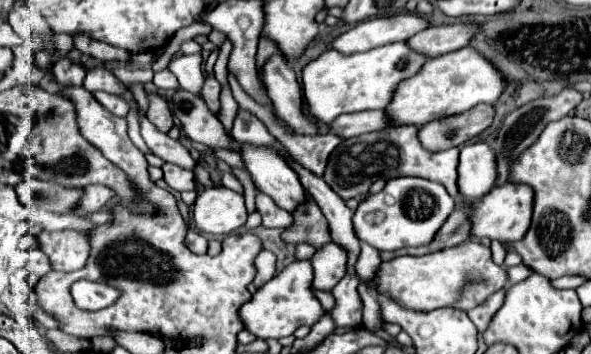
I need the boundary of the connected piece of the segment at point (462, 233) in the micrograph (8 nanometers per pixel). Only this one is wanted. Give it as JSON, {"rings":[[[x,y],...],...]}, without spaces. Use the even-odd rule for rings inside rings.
{"rings":[[[460,197],[456,201],[456,209],[450,213],[446,223],[440,227],[440,231],[436,233],[436,237],[428,245],[404,247],[404,249],[398,249],[394,253],[380,253],[380,259],[388,261],[394,257],[400,257],[400,255],[426,255],[426,253],[434,253],[438,249],[454,247],[454,245],[470,239],[468,227],[470,227],[470,223],[466,223],[466,201]]]}

